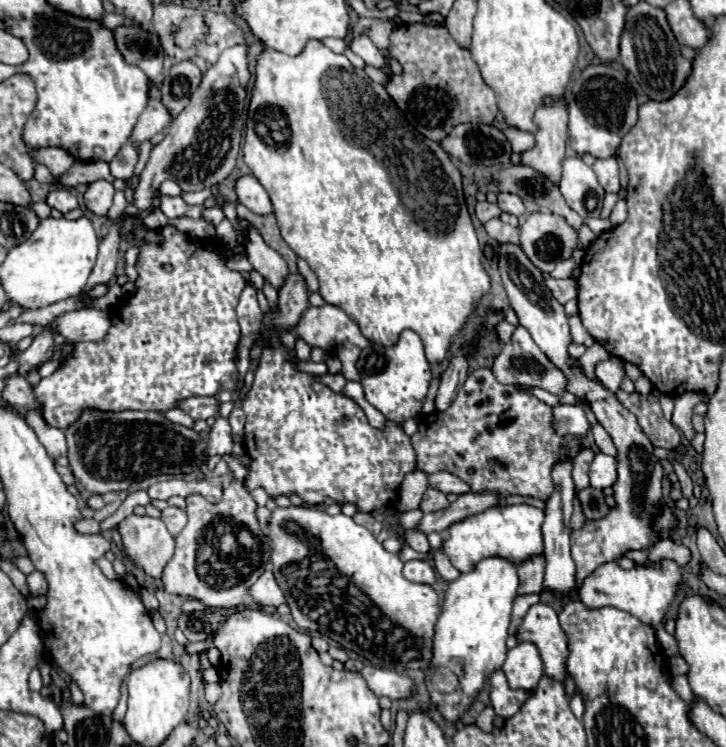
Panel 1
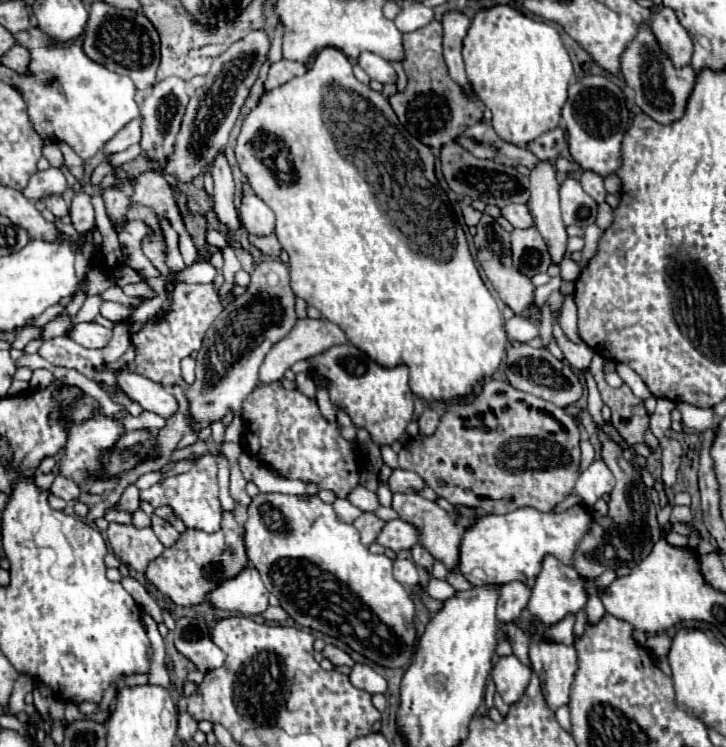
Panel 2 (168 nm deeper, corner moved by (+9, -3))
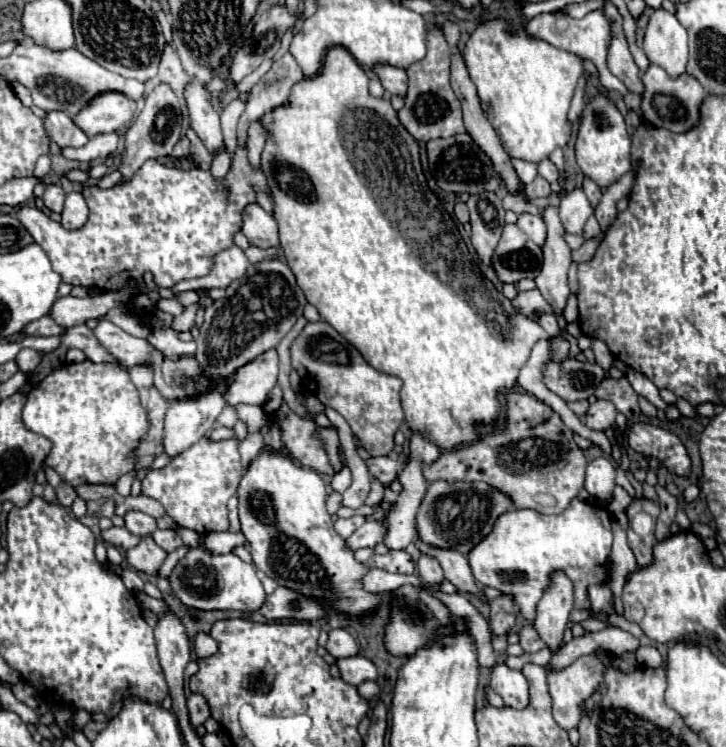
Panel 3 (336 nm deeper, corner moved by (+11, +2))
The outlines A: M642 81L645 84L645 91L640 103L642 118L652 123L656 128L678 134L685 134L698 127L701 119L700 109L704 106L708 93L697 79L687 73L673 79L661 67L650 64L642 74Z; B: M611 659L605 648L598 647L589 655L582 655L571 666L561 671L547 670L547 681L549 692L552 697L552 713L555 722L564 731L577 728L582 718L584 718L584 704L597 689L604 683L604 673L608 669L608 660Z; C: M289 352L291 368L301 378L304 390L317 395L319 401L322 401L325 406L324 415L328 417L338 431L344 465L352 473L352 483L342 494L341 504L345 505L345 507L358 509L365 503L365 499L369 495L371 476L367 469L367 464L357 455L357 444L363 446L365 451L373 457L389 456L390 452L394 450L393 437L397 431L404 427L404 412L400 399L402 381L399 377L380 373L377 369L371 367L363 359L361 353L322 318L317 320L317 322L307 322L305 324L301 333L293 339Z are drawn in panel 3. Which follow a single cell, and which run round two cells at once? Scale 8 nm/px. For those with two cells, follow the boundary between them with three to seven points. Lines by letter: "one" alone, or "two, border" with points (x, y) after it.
A: one
B: one
C: two, border (325, 407), (328, 406), (341, 415), (358, 443)

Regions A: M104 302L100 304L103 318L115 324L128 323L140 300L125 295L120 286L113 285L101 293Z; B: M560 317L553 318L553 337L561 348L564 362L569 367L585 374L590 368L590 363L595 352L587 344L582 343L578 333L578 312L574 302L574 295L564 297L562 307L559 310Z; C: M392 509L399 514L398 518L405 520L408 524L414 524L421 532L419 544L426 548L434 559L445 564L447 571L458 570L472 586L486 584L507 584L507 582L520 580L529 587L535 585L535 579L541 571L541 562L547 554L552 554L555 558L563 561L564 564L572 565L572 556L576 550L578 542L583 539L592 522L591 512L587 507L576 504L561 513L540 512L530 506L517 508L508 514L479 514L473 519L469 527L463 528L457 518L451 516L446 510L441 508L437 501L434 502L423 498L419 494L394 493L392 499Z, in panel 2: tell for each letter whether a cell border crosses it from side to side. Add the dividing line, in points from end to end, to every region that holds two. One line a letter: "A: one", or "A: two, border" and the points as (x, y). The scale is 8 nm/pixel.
A: two, border (104, 301), (113, 300), (136, 306)
B: two, border (557, 318), (558, 326), (562, 333), (570, 341), (582, 343)
C: two, border (464, 528), (459, 540), (456, 568)

